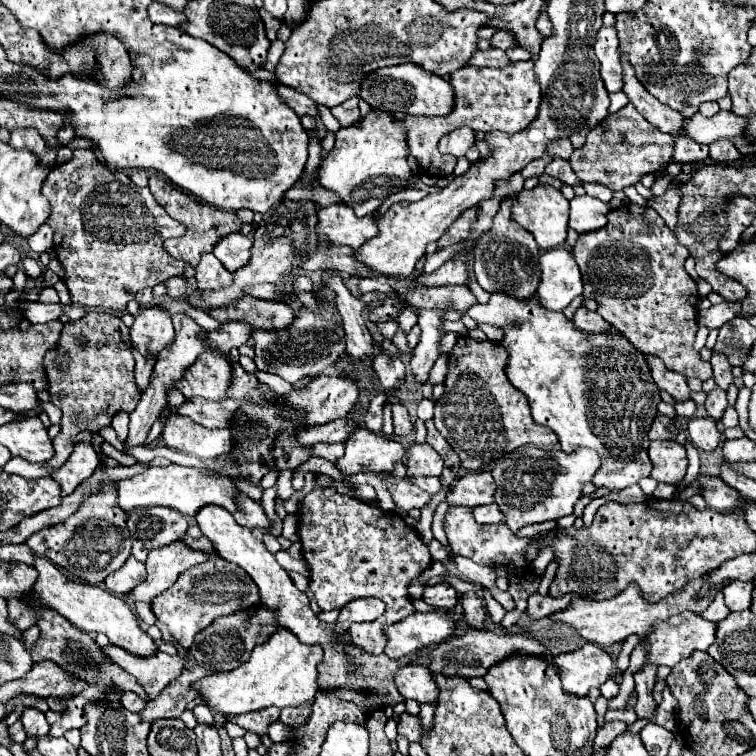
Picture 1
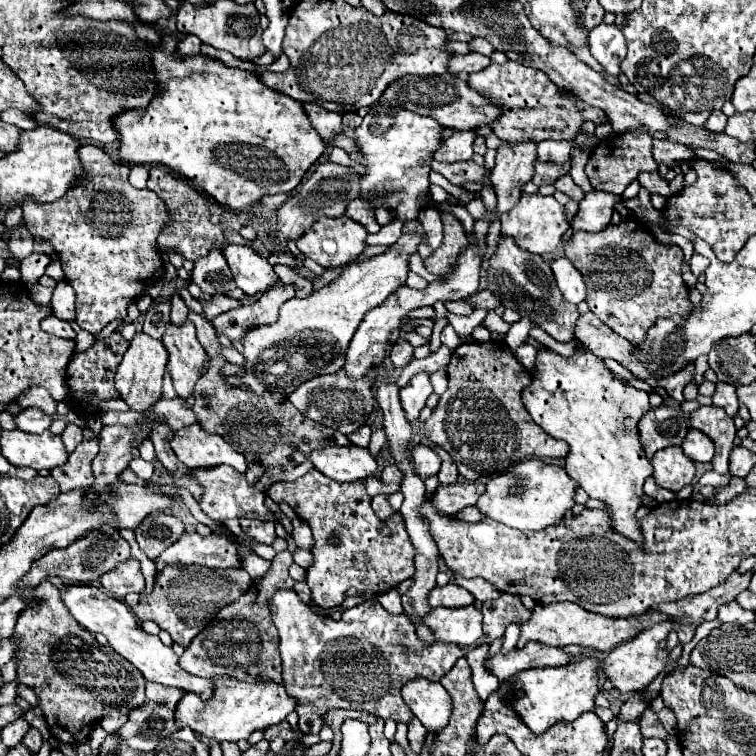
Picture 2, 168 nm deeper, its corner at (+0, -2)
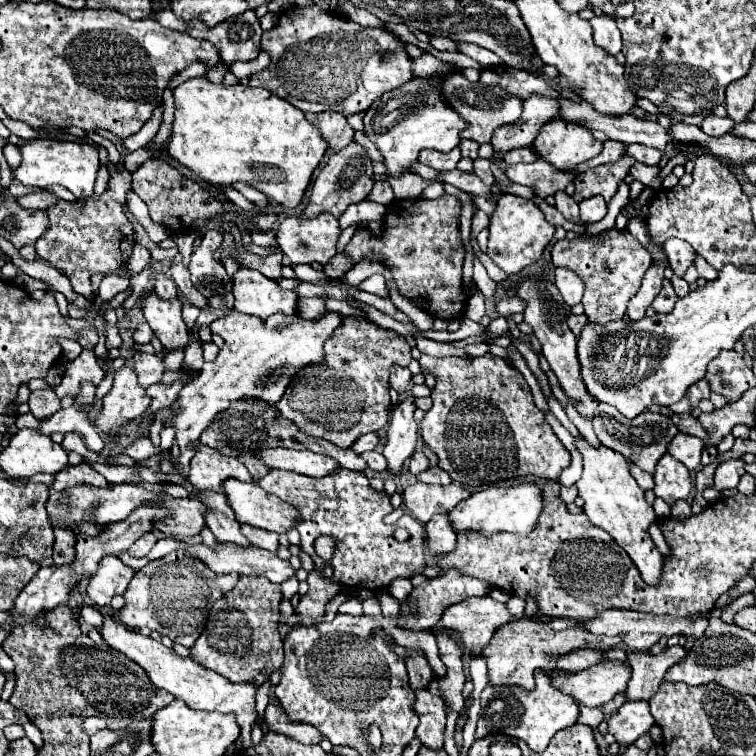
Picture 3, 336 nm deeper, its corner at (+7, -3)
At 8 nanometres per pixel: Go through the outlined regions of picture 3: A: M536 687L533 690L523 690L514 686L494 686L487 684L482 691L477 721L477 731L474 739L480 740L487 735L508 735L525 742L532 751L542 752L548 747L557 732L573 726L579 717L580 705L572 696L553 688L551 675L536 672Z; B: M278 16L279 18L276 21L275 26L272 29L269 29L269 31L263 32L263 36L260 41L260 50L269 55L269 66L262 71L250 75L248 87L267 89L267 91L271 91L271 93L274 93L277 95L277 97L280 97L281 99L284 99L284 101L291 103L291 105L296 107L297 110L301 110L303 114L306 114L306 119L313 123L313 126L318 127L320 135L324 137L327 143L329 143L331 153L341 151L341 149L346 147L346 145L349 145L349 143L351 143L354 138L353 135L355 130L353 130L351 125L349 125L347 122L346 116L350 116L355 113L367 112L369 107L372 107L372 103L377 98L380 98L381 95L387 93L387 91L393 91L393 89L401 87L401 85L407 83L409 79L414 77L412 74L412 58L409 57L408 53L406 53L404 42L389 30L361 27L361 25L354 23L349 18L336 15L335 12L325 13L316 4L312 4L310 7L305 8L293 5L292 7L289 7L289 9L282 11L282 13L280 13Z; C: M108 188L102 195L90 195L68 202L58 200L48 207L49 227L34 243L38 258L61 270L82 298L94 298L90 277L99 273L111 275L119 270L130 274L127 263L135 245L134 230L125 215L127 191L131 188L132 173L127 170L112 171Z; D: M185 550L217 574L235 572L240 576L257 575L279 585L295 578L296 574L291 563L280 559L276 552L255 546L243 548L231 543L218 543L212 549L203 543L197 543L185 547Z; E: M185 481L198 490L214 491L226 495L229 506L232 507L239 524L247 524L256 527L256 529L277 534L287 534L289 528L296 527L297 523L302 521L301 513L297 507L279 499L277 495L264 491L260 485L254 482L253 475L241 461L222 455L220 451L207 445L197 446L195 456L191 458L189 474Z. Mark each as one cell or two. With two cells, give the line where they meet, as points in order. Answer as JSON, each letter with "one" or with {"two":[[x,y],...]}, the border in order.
{"A":"one","B":{"two":[[306,114],[308,112],[318,113],[332,110],[346,115]]},"C":"one","D":"one","E":{"two":[[253,482],[228,478],[222,484],[224,493]]}}

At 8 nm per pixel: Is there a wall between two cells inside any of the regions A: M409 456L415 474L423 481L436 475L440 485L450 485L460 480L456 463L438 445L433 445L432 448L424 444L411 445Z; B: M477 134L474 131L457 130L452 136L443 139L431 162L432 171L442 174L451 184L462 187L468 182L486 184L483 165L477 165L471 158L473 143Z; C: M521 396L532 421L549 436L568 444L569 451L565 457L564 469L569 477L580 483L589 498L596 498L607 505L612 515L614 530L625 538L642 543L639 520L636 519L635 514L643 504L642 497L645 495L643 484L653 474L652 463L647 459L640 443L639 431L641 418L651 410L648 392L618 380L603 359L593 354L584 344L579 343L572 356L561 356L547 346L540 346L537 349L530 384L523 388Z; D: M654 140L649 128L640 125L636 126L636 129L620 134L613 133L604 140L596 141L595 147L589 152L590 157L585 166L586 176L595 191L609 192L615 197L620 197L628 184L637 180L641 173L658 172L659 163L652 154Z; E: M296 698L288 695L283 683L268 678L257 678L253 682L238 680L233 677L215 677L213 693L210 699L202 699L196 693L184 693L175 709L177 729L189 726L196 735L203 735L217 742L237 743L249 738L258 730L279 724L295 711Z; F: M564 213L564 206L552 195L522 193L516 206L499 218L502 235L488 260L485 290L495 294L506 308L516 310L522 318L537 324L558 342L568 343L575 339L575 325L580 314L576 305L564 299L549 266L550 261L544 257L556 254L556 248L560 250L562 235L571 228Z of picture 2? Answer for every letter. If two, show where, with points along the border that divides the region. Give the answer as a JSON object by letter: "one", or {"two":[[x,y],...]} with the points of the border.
{"A":{"two":[[432,447],[441,460],[437,474]]},"B":{"two":[[434,159],[446,162],[470,159]]},"C":"one","D":"one","E":"one","F":{"two":[[502,236],[509,236],[521,248],[543,256]]}}

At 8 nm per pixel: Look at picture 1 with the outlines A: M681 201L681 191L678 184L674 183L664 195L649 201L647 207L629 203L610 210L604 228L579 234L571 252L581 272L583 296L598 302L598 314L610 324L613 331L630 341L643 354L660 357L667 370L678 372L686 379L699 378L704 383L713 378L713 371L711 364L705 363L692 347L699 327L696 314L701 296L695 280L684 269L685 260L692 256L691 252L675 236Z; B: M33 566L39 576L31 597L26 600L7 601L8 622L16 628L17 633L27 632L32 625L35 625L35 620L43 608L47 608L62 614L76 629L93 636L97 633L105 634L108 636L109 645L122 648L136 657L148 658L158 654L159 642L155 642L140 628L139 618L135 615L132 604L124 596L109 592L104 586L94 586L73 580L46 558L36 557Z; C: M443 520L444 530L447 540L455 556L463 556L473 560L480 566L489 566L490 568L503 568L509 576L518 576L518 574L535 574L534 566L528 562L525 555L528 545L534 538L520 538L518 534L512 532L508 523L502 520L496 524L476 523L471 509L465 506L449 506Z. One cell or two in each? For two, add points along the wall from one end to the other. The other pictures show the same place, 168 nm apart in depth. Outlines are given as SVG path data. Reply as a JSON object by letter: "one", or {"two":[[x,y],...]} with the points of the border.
{"A":{"two":[[649,206],[662,219],[674,231]]},"B":"one","C":"one"}

